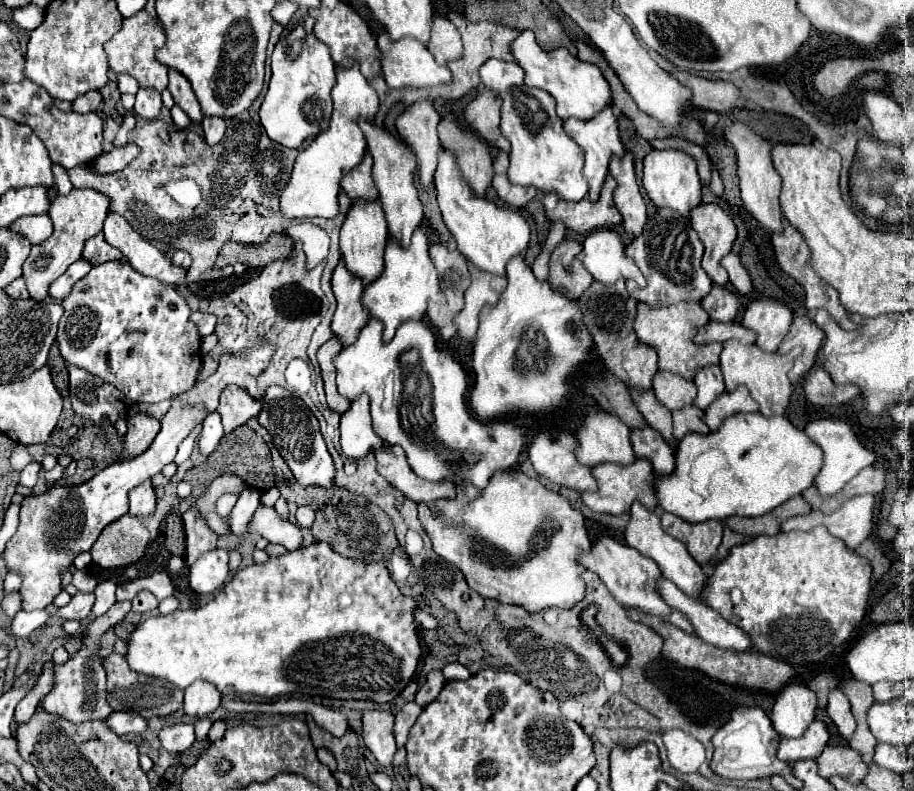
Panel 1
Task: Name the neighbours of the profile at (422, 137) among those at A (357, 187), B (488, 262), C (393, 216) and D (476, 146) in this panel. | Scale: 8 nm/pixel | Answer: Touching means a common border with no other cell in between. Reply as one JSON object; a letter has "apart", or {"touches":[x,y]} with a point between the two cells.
{"A":"apart","B":{"touches":[436,168]},"C":{"touches":[414,160]},"D":{"touches":[437,133]}}

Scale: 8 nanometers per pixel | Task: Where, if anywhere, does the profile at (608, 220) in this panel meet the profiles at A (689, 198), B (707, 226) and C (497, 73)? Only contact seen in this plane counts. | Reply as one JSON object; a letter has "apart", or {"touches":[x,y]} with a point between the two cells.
{"A":"apart","B":"apart","C":{"touches":[563,199]}}

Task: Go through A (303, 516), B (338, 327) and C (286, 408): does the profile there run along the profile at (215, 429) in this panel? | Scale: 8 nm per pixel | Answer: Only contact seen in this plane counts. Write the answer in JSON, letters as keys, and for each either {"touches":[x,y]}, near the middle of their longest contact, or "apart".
{"A":"apart","B":"apart","C":"apart"}

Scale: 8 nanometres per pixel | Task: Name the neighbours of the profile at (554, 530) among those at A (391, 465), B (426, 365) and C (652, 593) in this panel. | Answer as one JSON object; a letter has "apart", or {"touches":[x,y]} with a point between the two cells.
{"A":{"touches":[439,499]},"B":{"touches":[487,483]},"C":{"touches":[584,554]}}

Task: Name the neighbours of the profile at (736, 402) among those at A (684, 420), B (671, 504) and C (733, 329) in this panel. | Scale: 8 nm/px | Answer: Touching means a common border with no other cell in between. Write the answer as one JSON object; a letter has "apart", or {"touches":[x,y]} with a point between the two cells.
{"A":{"touches":[705,422]},"B":{"touches":[732,416]},"C":"apart"}

